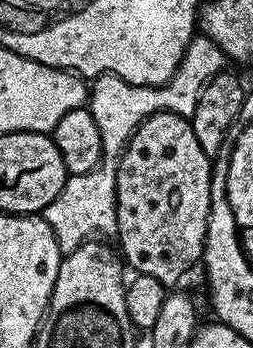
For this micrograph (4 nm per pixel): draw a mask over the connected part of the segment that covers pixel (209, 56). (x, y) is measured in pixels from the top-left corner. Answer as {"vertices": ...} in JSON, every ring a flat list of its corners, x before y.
{"vertices":[[203,34,194,35,193,41,187,46,183,58,179,62,177,72,168,84,159,88,135,86,128,84,117,76,98,76,92,81,87,107,95,118,102,137,109,138,112,132,128,134,134,132,145,119,156,112,173,112,191,114,197,105,202,88,222,71,227,64,227,57]]}

